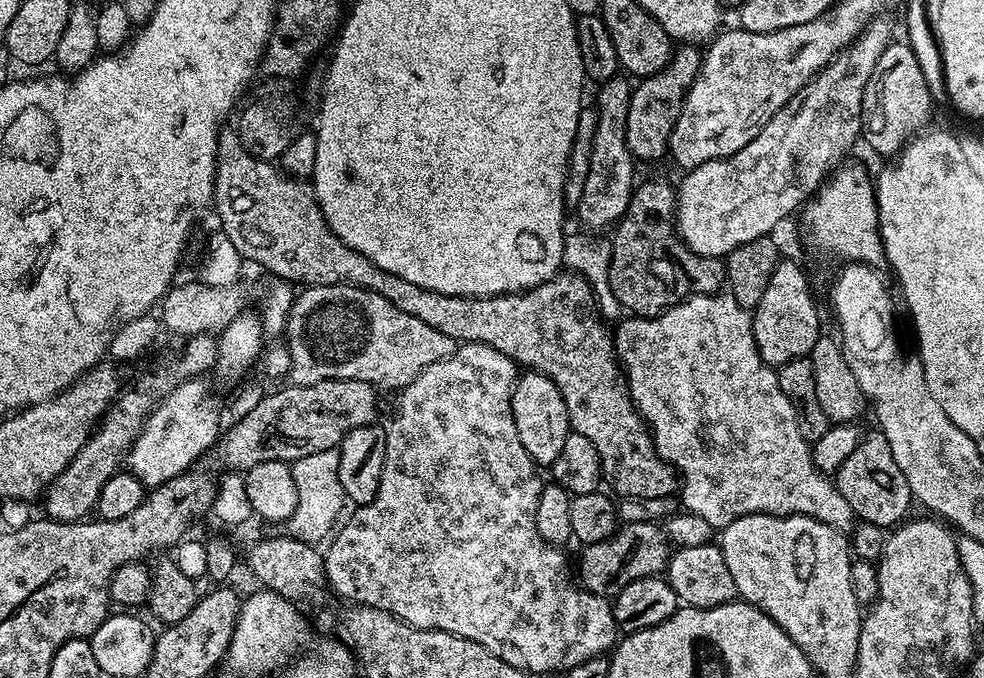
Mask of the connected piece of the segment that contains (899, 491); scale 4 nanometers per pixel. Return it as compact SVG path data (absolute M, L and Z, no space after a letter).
M873 430L869 436L859 437L856 449L834 473L834 483L836 489L842 494L842 498L850 502L853 517L874 522L882 529L887 529L888 524L899 525L908 507L914 504L913 494L910 486L907 485L906 477L894 462L890 445L879 430Z

